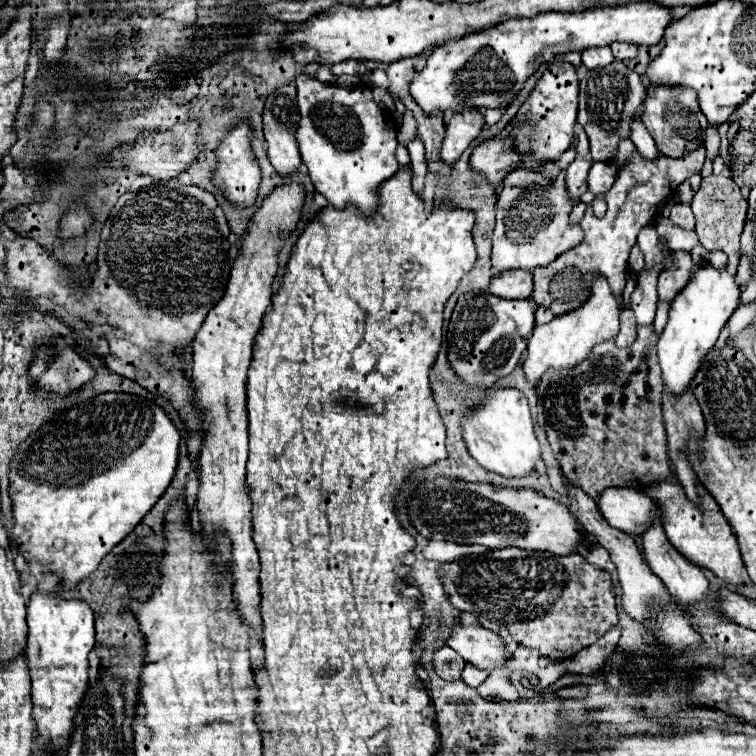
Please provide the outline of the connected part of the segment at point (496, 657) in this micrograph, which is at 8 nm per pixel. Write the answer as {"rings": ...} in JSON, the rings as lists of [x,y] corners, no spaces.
{"rings":[[[455,626],[447,646],[451,646],[467,664],[473,664],[489,674],[503,670],[511,660],[507,656],[505,640],[483,626]]]}

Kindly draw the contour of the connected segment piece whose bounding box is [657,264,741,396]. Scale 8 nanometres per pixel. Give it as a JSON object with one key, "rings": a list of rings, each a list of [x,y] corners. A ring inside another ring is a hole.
{"rings":[[[707,264],[697,268],[695,276],[689,280],[683,292],[675,296],[669,310],[669,322],[657,342],[657,358],[661,366],[663,386],[673,396],[681,396],[689,388],[693,376],[697,374],[697,368],[701,366],[701,360],[715,346],[721,328],[735,312],[739,304],[739,294],[741,288],[735,282],[733,274],[729,274],[727,270],[715,270],[711,264]]]}

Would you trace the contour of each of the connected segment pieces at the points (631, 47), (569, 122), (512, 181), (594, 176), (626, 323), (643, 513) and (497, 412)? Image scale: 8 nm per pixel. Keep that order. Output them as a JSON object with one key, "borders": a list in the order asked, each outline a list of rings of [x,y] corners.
{"borders":[[[[613,42],[611,50],[613,50],[613,56],[617,60],[621,60],[621,62],[631,60],[631,58],[637,56],[637,46],[635,44],[627,44],[627,42]]],[[[555,62],[539,78],[533,92],[527,96],[517,116],[511,122],[509,138],[513,140],[513,150],[519,156],[533,156],[543,166],[549,160],[557,160],[573,144],[575,124],[577,124],[577,94],[579,80],[575,68],[569,62]]],[[[513,170],[505,178],[505,184],[497,200],[497,226],[493,232],[493,274],[507,270],[533,272],[537,266],[547,266],[563,252],[575,248],[581,242],[581,228],[569,226],[569,212],[573,202],[565,196],[563,172],[555,180],[547,180],[531,170]]],[[[593,162],[591,170],[589,170],[589,176],[587,176],[587,186],[589,186],[589,192],[599,196],[599,194],[605,194],[611,186],[613,186],[613,180],[617,178],[617,168],[609,162]]],[[[621,312],[619,318],[621,318],[621,330],[619,330],[617,338],[615,338],[615,344],[617,344],[619,348],[627,348],[627,346],[631,346],[631,344],[635,342],[635,338],[637,338],[635,316],[633,316],[633,312]]],[[[609,488],[601,494],[601,514],[605,520],[627,534],[643,534],[659,520],[659,504],[633,488]]],[[[513,388],[497,390],[467,418],[463,418],[463,438],[467,442],[469,454],[479,462],[479,466],[507,478],[525,478],[533,474],[537,470],[535,464],[541,460],[541,446],[533,432],[527,398]]]]}

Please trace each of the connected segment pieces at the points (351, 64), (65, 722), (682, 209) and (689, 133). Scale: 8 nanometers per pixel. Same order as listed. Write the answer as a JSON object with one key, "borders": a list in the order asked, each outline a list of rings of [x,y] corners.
{"borders":[[[[349,60],[349,62],[341,62],[341,64],[333,64],[331,66],[333,76],[341,76],[341,74],[367,74],[367,68],[363,62],[357,60]]],[[[37,588],[27,606],[27,666],[33,682],[33,718],[41,740],[53,740],[57,750],[67,748],[69,728],[73,728],[73,716],[77,704],[87,690],[89,652],[95,646],[95,616],[85,600],[63,600],[55,592]]],[[[680,202],[675,203],[669,218],[671,218],[675,224],[679,224],[679,226],[683,226],[683,228],[687,228],[687,230],[693,230],[695,220],[693,220],[693,212],[691,212],[689,206],[685,206],[685,204]]],[[[647,86],[647,98],[645,98],[645,114],[643,124],[653,136],[659,152],[669,158],[681,158],[687,152],[697,150],[705,144],[705,130],[707,120],[703,112],[699,110],[697,96],[689,88],[665,88],[665,86]]]]}

